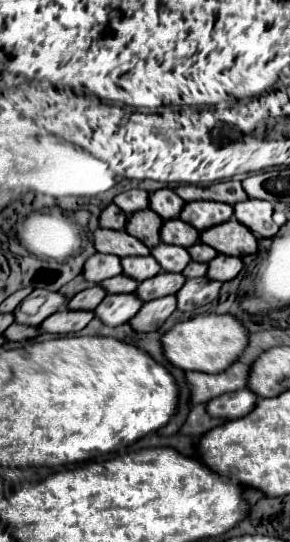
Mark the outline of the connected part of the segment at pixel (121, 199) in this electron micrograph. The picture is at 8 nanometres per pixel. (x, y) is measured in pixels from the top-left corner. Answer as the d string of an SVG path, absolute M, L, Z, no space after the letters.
M126 189L114 197L114 203L126 213L132 215L134 211L148 207L148 191L142 189Z

